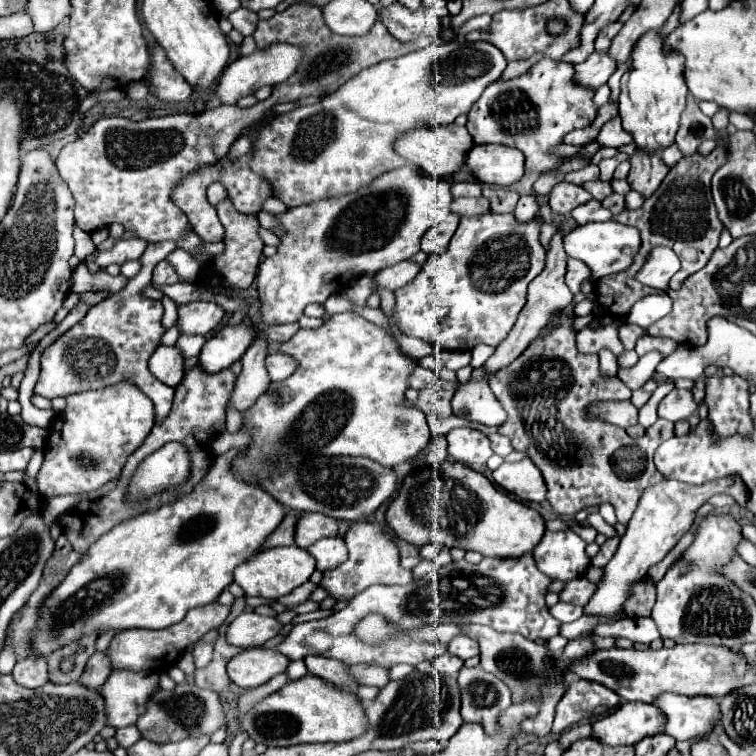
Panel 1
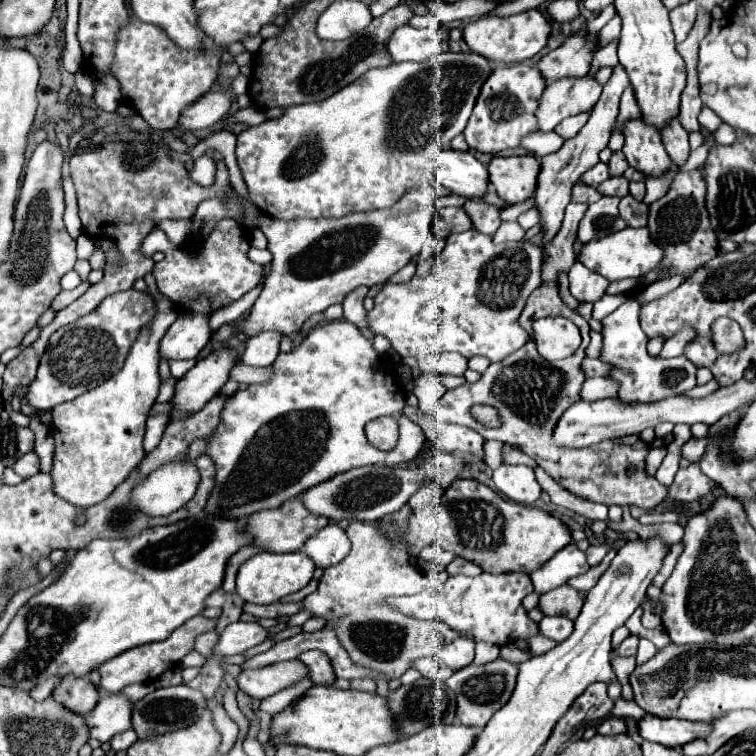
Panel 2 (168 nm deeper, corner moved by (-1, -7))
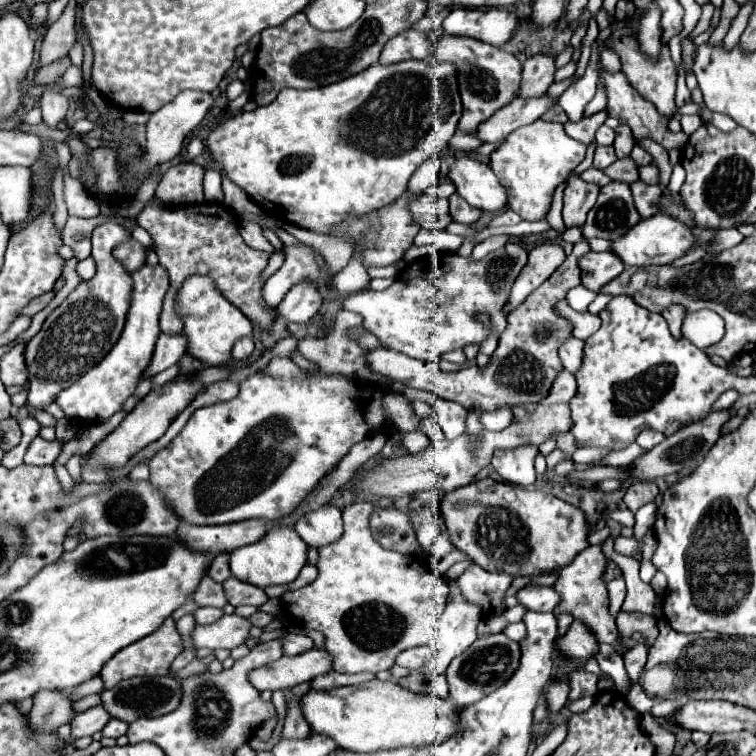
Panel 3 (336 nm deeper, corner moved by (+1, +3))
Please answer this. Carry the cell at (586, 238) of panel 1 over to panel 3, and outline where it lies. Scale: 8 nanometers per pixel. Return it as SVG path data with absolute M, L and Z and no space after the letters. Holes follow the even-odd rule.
M655 214L651 218L641 220L633 230L629 230L623 238L613 242L613 252L623 260L629 262L627 266L651 266L651 264L671 264L677 258L685 256L687 250L697 242L695 226L683 224L667 214ZM645 262L645 264L643 264Z

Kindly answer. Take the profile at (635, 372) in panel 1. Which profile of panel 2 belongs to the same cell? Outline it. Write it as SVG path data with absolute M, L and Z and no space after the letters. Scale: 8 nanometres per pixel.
M689 328L689 330L683 330L681 334L673 336L671 340L667 340L667 344L663 346L663 350L661 350L657 356L661 358L673 358L679 356L679 354L683 354L685 344L691 340L691 332L693 332L693 330Z

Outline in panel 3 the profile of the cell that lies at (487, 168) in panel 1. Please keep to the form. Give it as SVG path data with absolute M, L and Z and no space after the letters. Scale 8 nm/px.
M535 120L533 124L521 126L509 134L503 144L491 152L489 166L507 188L509 208L523 220L537 222L547 216L555 188L563 184L569 172L585 158L585 150L587 146L583 142L569 138L569 134L563 130L563 124Z

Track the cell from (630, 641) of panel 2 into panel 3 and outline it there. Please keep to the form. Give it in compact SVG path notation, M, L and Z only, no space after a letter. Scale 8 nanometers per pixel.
M603 544L589 546L583 550L569 566L559 570L559 578L553 588L557 588L557 594L561 594L561 602L557 604L557 610L553 610L555 616L559 614L571 614L575 620L581 620L599 642L613 644L619 654L625 654L625 650L631 646L629 640L619 640L619 632L615 626L615 618L609 612L609 593L603 574L607 570L607 558L603 554Z

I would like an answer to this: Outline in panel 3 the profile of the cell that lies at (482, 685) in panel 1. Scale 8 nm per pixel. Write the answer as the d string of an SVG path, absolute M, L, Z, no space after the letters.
M503 632L473 642L473 646L469 646L465 654L453 658L453 662L447 668L449 698L457 706L469 706L473 702L479 702L483 696L497 690L497 686L505 684L513 676L513 672L519 666L519 658L521 658L519 644L513 642L509 636L505 636Z

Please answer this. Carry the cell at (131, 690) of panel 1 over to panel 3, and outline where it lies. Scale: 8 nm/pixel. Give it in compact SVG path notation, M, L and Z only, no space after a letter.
M95 706L89 708L81 714L75 714L75 718L71 720L71 736L73 738L81 738L81 736L93 736L95 732L103 730L103 726L111 720L109 712L103 710L103 706Z

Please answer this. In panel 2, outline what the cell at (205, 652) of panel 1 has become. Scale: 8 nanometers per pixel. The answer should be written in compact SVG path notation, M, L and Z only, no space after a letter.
M215 630L205 632L205 636L199 636L199 638L195 640L195 650L197 650L203 658L209 658L209 656L213 654L213 648L215 648L217 640L219 640L219 636L217 636Z

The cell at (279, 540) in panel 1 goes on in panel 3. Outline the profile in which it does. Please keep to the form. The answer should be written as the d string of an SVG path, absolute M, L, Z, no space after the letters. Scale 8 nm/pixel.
M217 554L211 564L209 564L209 570L207 570L207 576L211 576L215 582L225 582L225 578L231 576L231 570L229 570L229 554Z

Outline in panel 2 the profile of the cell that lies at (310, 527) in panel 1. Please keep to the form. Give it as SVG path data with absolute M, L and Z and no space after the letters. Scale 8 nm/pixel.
M287 500L279 508L255 512L247 518L247 530L253 534L255 544L263 546L269 552L297 552L297 550L303 548L303 544L311 536L315 536L315 532L319 532L327 524L329 524L327 518L309 514L307 508L303 504L299 504L299 500Z

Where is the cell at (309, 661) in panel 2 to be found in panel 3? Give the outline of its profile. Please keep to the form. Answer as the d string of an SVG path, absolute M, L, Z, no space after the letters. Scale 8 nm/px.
M283 634L281 642L283 642L283 654L287 656L295 656L313 648L313 640L301 634Z

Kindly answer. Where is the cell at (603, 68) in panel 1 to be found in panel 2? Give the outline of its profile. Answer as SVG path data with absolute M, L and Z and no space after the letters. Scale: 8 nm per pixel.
M581 76L581 78L563 78L551 82L537 108L537 120L541 132L553 130L563 118L589 112L599 100L603 86L597 82L595 76Z

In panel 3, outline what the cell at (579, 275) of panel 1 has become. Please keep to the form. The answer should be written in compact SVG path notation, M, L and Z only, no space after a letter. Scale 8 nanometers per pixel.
M589 252L579 260L579 268L583 284L589 290L599 292L601 286L605 286L623 272L625 264L613 252Z

